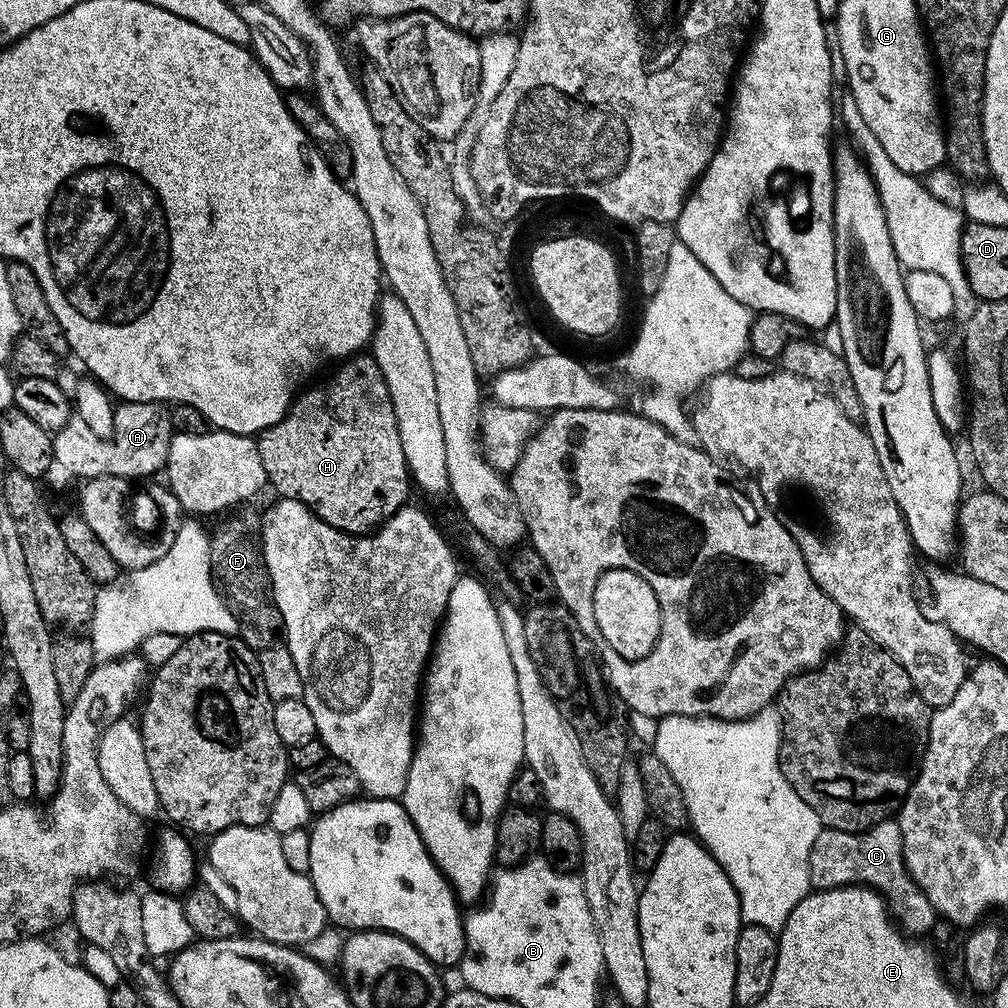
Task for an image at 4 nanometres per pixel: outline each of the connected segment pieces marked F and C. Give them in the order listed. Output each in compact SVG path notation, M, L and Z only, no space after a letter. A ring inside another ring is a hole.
M245 507L245 512L236 510L231 513L232 521L211 537L210 558L212 559L212 580L216 585L221 598L229 608L230 613L237 619L240 639L246 642L246 646L254 649L268 648L277 643L282 632L280 623L280 611L276 608L276 601L272 599L272 579L268 576L268 567L264 561L264 546L262 543L262 516L258 511Z
M892 818L878 822L864 832L843 832L833 828L821 830L810 850L810 882L816 890L867 886L879 892L890 905L895 923L912 938L928 934L938 919L926 894L922 894L906 870L902 832L899 823Z

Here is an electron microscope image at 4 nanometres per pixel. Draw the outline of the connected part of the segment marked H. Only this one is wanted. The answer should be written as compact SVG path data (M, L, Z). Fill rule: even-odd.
M357 354L337 368L340 369L325 382L324 388L301 391L285 416L259 433L255 441L268 484L276 487L277 497L302 502L339 532L367 534L409 503L408 463L406 454L402 454L402 438L398 438L394 402L378 362L370 354Z

